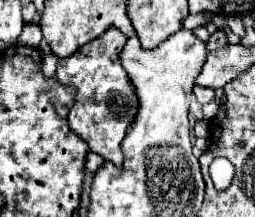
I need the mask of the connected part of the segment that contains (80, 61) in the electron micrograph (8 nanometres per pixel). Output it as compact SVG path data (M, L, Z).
M108 30L100 38L88 42L84 46L84 54L72 54L68 58L62 58L56 70L56 78L62 84L76 88L76 102L68 114L70 130L86 140L92 152L100 154L104 160L114 162L118 168L122 164L120 142L124 140L126 130L130 128L138 112L134 86L120 64L120 52L126 42L128 36Z

